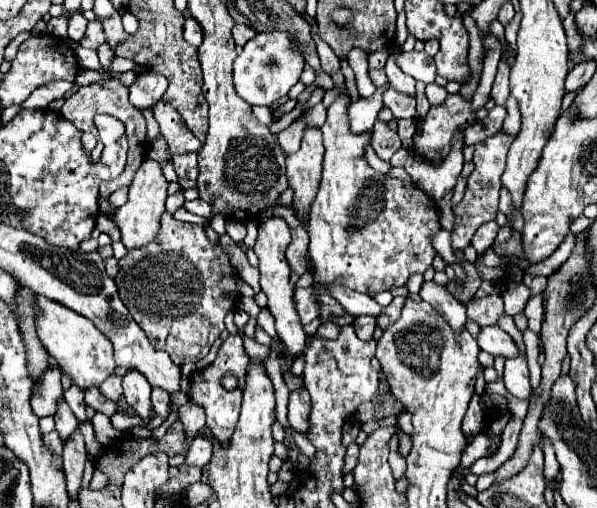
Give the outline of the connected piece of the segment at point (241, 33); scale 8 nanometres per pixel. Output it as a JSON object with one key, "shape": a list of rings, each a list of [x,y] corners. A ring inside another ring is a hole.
{"shape":[[[234,24],[234,28],[232,28],[232,38],[234,38],[234,42],[238,44],[238,46],[244,46],[248,40],[252,40],[256,36],[256,32],[252,30],[252,28],[248,28],[248,26],[244,26],[244,24]]]}

